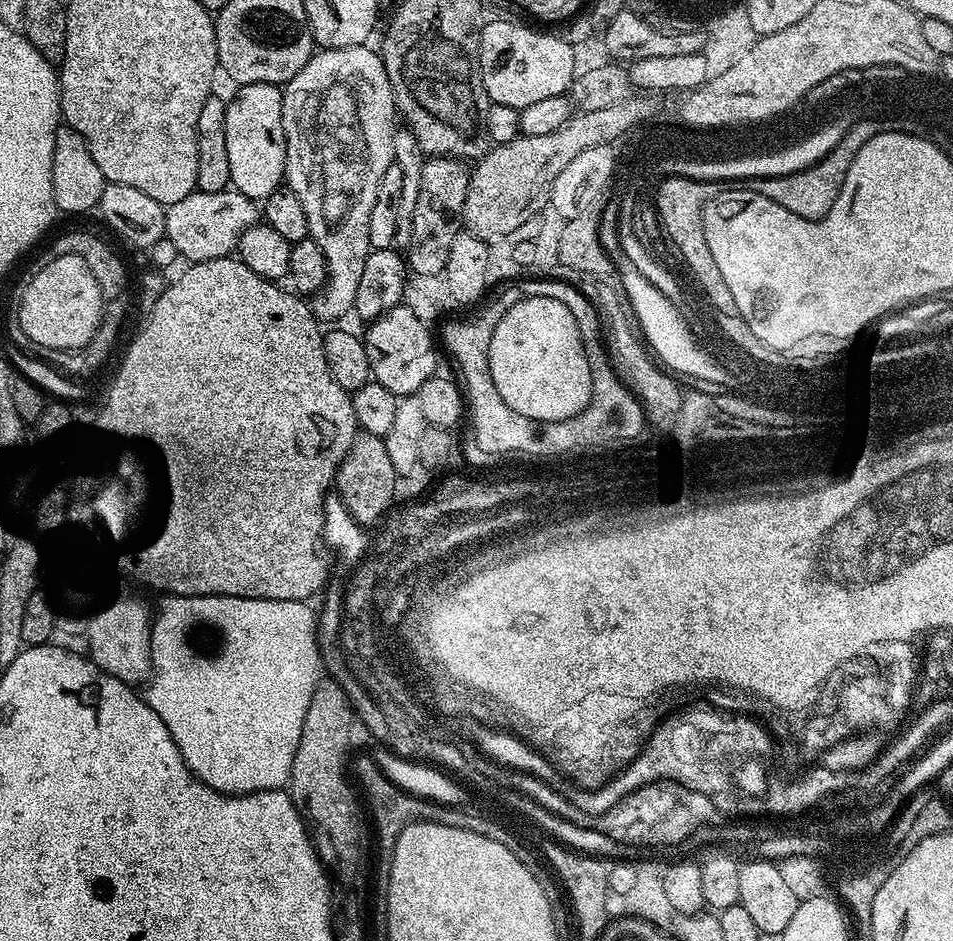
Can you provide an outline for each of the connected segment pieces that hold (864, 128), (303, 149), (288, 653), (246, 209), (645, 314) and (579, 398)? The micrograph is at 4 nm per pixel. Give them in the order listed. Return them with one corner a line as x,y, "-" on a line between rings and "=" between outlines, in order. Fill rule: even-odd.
883,119
860,120
842,134
840,141
817,164
790,174
767,177
766,191
770,202
778,202
782,210
790,210
790,214
798,214
798,218
807,220
820,220
830,214
834,202
838,202
838,194
842,194
842,182
846,182
846,174
850,174
850,165
854,158
858,158
858,150
862,150
862,146
866,146
870,138
885,131
885,128
=
359,44
349,48
326,48
317,51
306,62
306,66
302,66
302,70
298,70
298,74
294,74
294,78
283,85
282,88
284,94
282,126
286,134
286,170
284,171
286,186
290,190
294,190
294,194
298,194
302,207
306,210
308,235
314,242
318,242
318,246
322,246
322,254
328,262
328,281
310,300
312,313
321,322
327,322
327,320
336,320
332,322
343,321
340,319
347,312
351,313
355,309
358,281
362,279
362,262
366,262
366,258
372,248
372,243
370,242
370,214
374,210
374,198
378,198
378,186
382,182
382,174
386,174
386,170
394,163
392,159
394,138
392,135
395,134
398,127
398,113
396,103
394,102
394,94
390,86
390,78
386,74
384,59
381,58
379,51
375,47
368,47
364,44
=
188,596
188,602
182,602
190,606
190,624
204,622
208,630
218,632
210,634
210,642
218,640
220,650
218,652
204,652
202,654
202,684
200,686
180,686
178,688
166,688
168,678
158,678
158,682
149,679
146,684
148,693
146,699
154,714
166,722
170,730
170,738
178,746
186,766
206,786
218,790
226,796
245,796
251,792
265,792
275,788
283,789
290,778
290,770
294,766
294,754
298,750
298,738
302,738
302,722
306,720
306,709
310,706
310,698
314,698
316,683
322,679
322,653
318,639
318,616
308,609
309,605
302,600
259,600
258,598
234,598
233,596
=
236,189
197,190
165,207
164,233
176,244
179,257
191,263
200,263
231,255
239,245
241,234
255,227
259,220
259,205
=
617,197
609,198
605,199
607,202
599,211
599,242
602,243
602,248
606,250
606,254
610,256
619,272
620,287
630,298
630,304
634,307
645,343
651,348
655,357
667,365
664,366
669,371
677,375
684,374
704,380
706,384
711,383
713,378
718,378
721,365
717,361
712,361
711,356
698,344
689,326
691,323
684,314
682,316
675,304
667,297
669,295
649,282
649,279
638,270
638,266
635,266
634,262
627,257
618,234
621,201
=
527,297
502,314
490,340
489,365
493,370
508,368
504,373
499,373
498,394
507,406
530,420
558,422
574,418
591,401
591,368
579,336
578,323
574,320
574,314
554,298

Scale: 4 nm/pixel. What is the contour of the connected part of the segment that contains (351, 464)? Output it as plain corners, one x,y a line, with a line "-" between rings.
360,432
353,440
351,449
339,465
335,476
334,486
343,504
365,528
373,527
372,524
378,524
387,515
393,507
392,502
396,494
398,477
388,455
388,448
384,445
384,439
383,436
371,436
369,432

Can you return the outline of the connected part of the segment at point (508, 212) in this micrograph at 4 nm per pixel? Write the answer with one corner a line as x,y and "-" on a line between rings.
620,102
602,110
577,111
551,134
520,134
512,141
489,147
475,161
468,178
463,227
479,240
493,242
508,238
522,222
541,215
552,199
554,178
566,170
566,165
574,162
582,150
590,150
591,145
614,143
621,139
616,133
616,108
620,108

